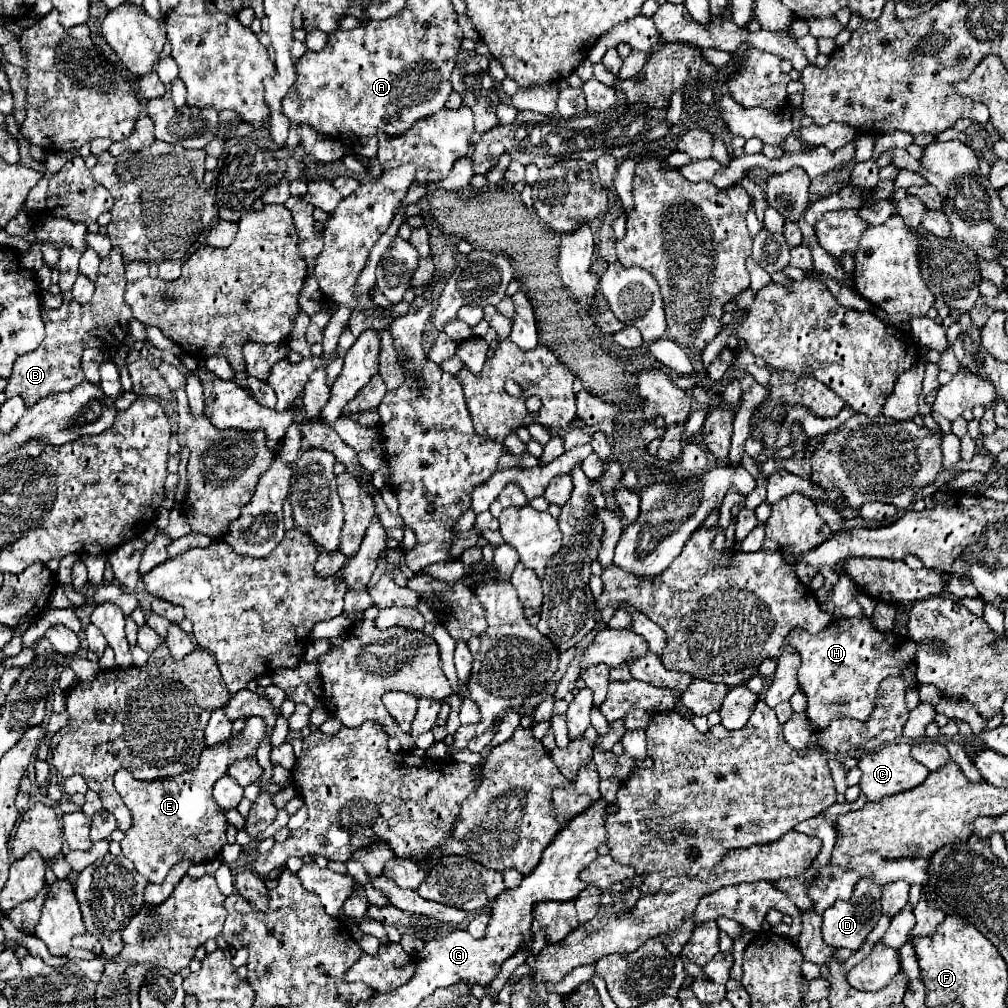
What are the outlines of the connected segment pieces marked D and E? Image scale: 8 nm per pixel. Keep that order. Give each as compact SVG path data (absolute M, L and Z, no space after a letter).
M860 881L850 897L850 901L838 901L838 905L832 905L830 909L826 909L824 913L824 921L822 921L822 937L824 943L830 947L846 947L852 951L858 951L860 945L864 943L864 939L868 937L868 933L876 927L878 917L880 917L880 909L878 909L878 901L880 901L882 889L878 885L870 885L870 881Z
M250 717L242 733L244 735L240 739L230 739L228 747L224 747L226 743L206 746L197 769L176 777L140 781L134 779L128 769L116 771L114 787L132 813L132 827L126 831L126 837L120 843L122 855L130 859L136 871L150 883L160 883L168 875L170 867L178 861L188 859L194 865L200 865L220 857L226 843L228 819L212 797L212 785L226 773L230 763L256 755L256 747L266 735L264 719Z

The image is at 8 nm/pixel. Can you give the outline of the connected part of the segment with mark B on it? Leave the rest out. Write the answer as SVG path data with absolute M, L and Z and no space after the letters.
M112 249L106 259L100 263L100 271L96 277L96 291L94 299L88 305L78 305L76 301L64 303L60 309L42 309L44 323L46 323L46 337L42 345L18 357L14 363L12 375L6 385L6 397L20 395L24 405L30 407L38 403L42 397L56 395L62 391L70 391L84 381L84 373L80 369L82 351L88 347L118 347L124 345L124 337L128 333L126 321L132 317L130 307L124 301L126 291L126 277L124 277L124 261L118 249Z

